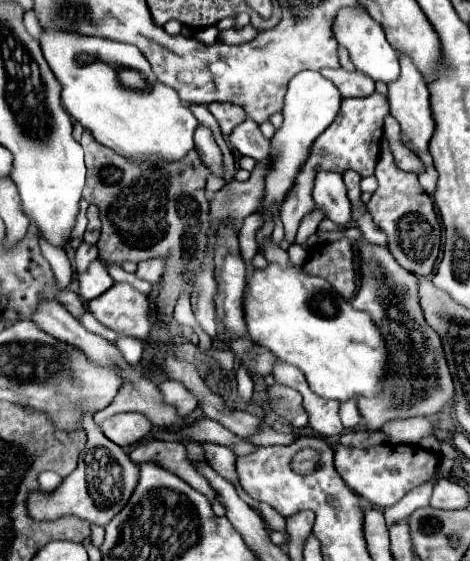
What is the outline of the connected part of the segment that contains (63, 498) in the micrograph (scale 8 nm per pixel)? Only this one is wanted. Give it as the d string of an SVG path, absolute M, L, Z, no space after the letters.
M84 415L84 429L86 429L86 453L80 457L78 467L64 477L62 485L50 493L50 495L40 495L32 493L28 499L28 513L34 519L58 519L60 515L76 515L80 519L86 519L94 525L106 525L116 513L122 511L122 507L128 503L132 497L140 469L130 461L126 451L118 447L116 443L108 441L104 433L96 427L92 421L92 415Z

